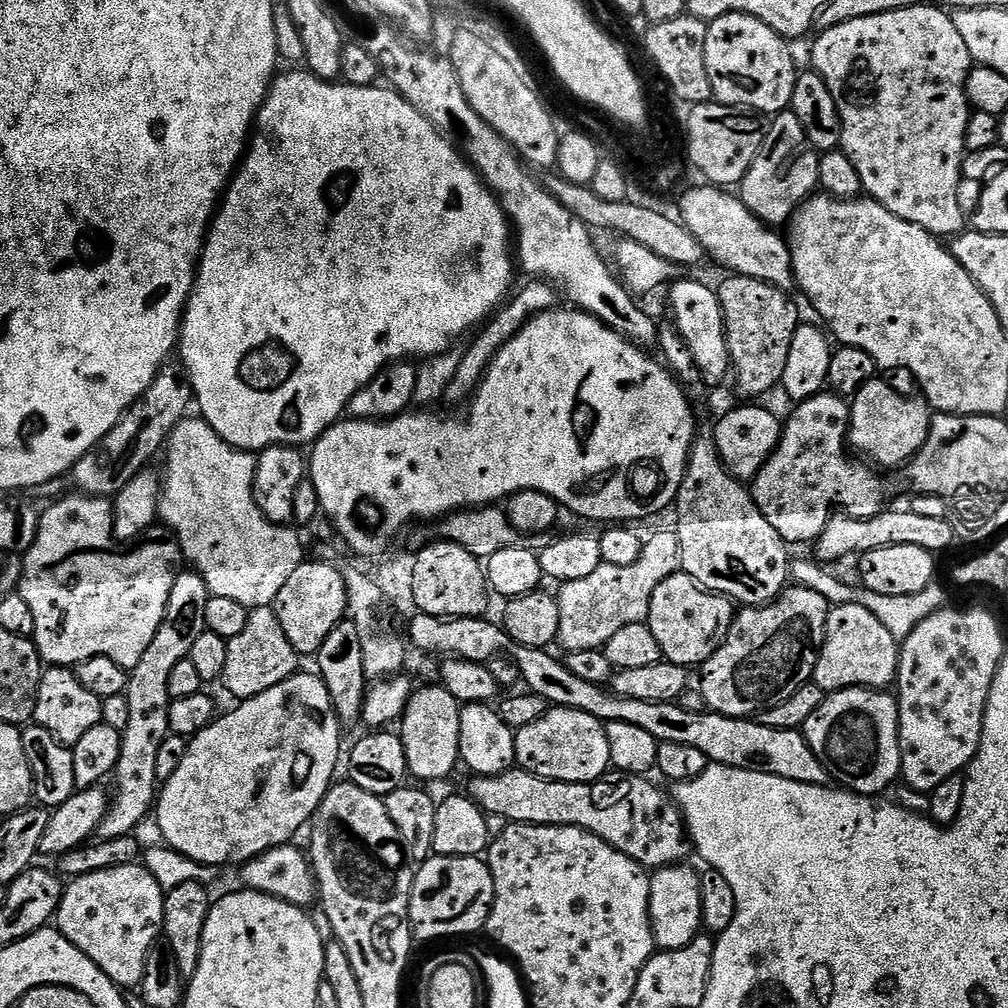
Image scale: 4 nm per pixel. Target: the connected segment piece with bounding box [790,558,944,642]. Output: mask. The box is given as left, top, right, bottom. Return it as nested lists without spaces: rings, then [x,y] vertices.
[[[793,559],[790,564],[790,576],[793,581],[801,588],[809,588],[810,590],[818,590],[818,594],[822,594],[822,598],[826,598],[829,605],[838,604],[861,604],[866,610],[870,610],[870,614],[874,614],[874,618],[878,618],[878,622],[882,622],[882,626],[886,626],[886,630],[890,630],[890,634],[897,642],[903,642],[910,634],[910,630],[914,630],[914,626],[918,622],[925,620],[932,612],[937,612],[942,606],[940,600],[944,596],[944,592],[939,588],[939,583],[933,582],[930,586],[926,586],[926,590],[918,590],[918,594],[898,594],[897,596],[887,596],[886,594],[874,594],[863,586],[855,586],[851,588],[848,584],[843,584],[836,576],[831,576],[829,569],[825,565],[817,562],[815,559],[796,560]]]

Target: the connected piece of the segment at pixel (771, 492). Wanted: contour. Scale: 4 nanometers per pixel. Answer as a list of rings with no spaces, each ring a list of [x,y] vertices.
[[[825,390],[814,398],[799,401],[793,408],[796,409],[789,414],[788,420],[786,416],[783,421],[780,441],[774,454],[770,454],[770,458],[762,466],[756,479],[751,481],[750,491],[758,510],[762,510],[766,522],[770,522],[774,530],[778,530],[785,544],[811,545],[822,534],[826,522],[837,510],[843,510],[847,515],[856,516],[859,520],[868,520],[872,516],[877,516],[879,512],[885,511],[884,480],[879,476],[881,473],[873,470],[867,463],[859,459],[851,460],[848,457],[850,404],[845,397]]]

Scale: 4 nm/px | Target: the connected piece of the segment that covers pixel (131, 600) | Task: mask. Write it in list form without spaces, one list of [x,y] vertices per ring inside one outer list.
[[[65,495],[63,498],[49,503],[45,507],[49,508],[40,512],[38,534],[34,538],[30,550],[23,553],[24,565],[22,566],[22,578],[18,591],[22,598],[26,598],[30,611],[34,613],[34,643],[36,649],[40,651],[41,661],[48,666],[75,666],[95,656],[105,656],[118,662],[118,666],[131,670],[134,666],[138,666],[142,654],[146,654],[150,642],[154,642],[154,634],[158,634],[158,626],[162,626],[162,618],[166,614],[166,602],[170,602],[170,590],[174,586],[178,574],[182,571],[180,544],[171,530],[163,526],[149,528],[137,540],[117,540],[112,532],[111,503],[102,496],[75,495]]]

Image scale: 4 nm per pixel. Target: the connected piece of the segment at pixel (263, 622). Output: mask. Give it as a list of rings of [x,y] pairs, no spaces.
[[[275,607],[254,608],[248,613],[242,634],[228,641],[222,684],[228,687],[230,695],[240,696],[236,698],[257,696],[270,690],[270,686],[278,686],[278,682],[296,675],[301,664],[301,657],[296,655],[294,646],[290,646],[290,638],[286,638],[282,631],[282,622],[278,622]]]

